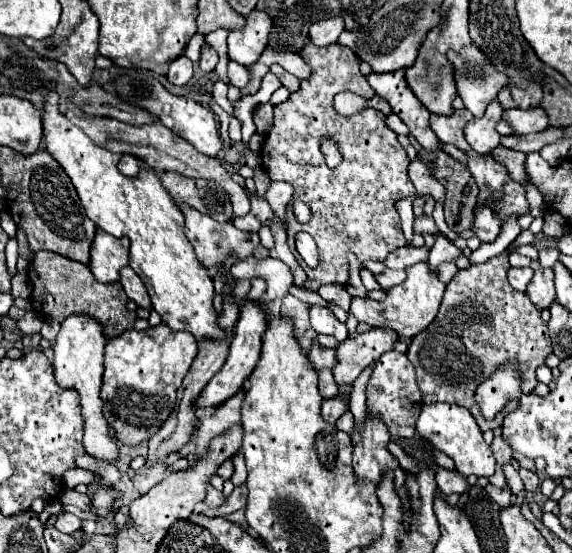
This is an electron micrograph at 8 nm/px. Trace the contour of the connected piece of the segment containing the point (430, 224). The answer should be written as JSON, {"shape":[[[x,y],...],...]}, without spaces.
{"shape":[[[422,215],[422,217],[416,217],[414,219],[414,233],[432,233],[432,235],[436,235],[438,233],[438,227],[434,225],[434,219],[432,217]]]}

